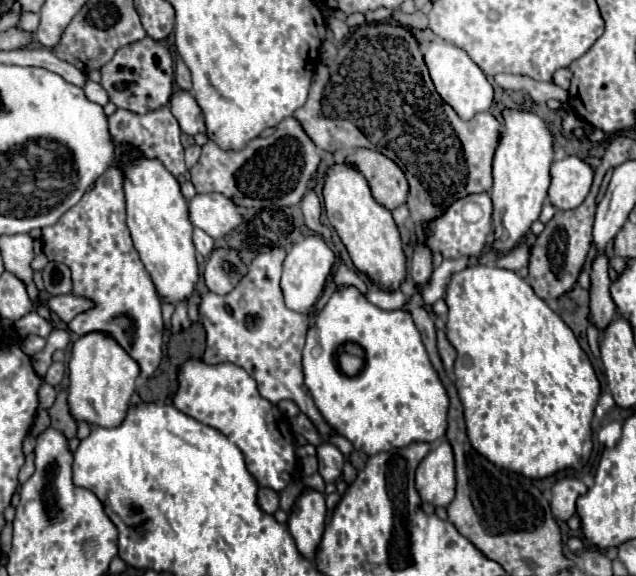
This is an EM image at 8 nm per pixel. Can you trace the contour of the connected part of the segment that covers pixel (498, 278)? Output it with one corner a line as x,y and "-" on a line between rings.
482,264
468,266
452,276
446,304
446,336
458,352
454,376
474,450
498,468
536,480
566,468
584,468
592,454
590,422
598,404
600,382
586,352
562,318
516,272

